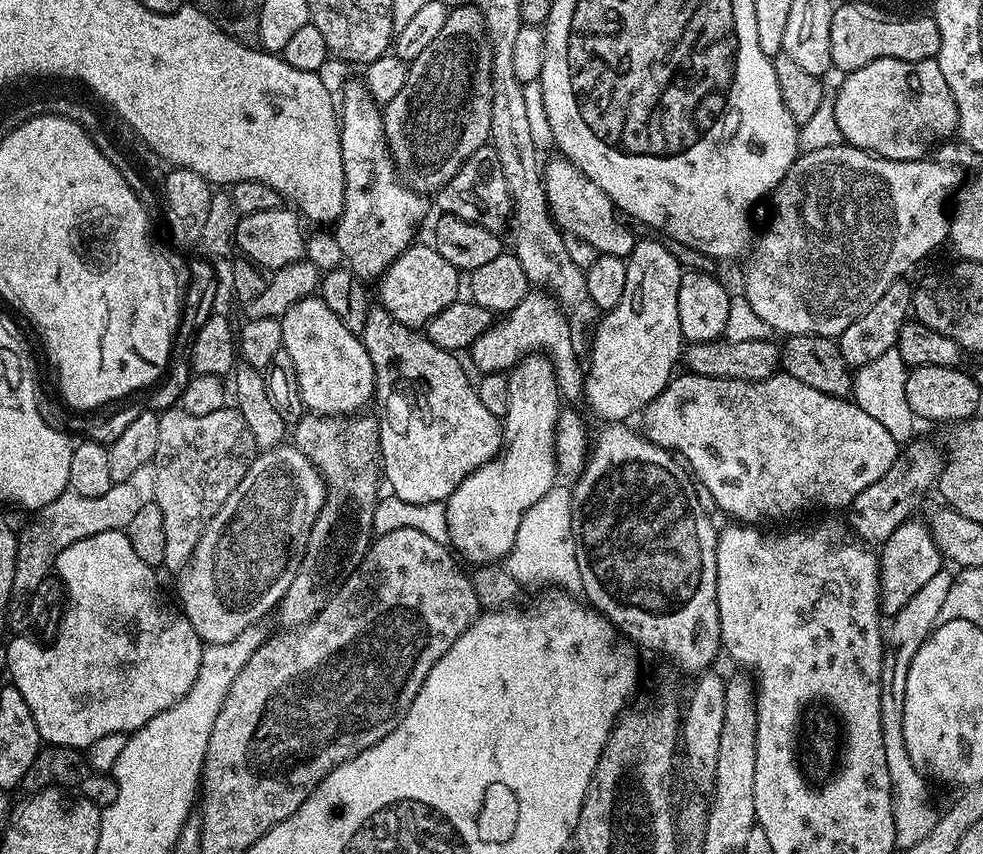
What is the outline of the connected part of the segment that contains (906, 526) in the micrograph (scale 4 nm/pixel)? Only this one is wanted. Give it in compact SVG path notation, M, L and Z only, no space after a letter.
M909 518L906 522L902 522L902 526L898 526L896 535L893 539L885 540L878 552L880 561L880 610L885 617L895 618L899 611L906 606L910 598L914 598L918 590L929 582L930 578L934 578L934 574L942 568L942 557L938 546L932 541L932 532L927 523L924 524L917 518Z

